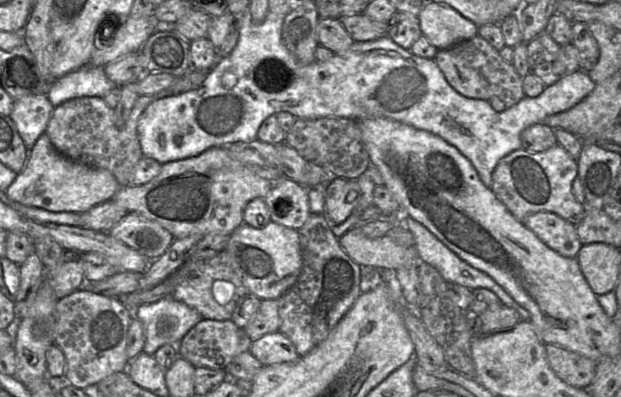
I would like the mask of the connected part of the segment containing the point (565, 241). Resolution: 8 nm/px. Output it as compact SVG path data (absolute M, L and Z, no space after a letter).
M541 211L528 215L525 226L548 247L564 257L575 258L582 246L576 226L553 212Z

